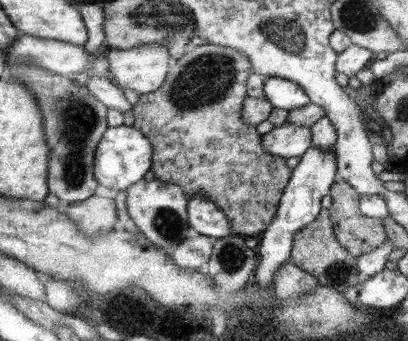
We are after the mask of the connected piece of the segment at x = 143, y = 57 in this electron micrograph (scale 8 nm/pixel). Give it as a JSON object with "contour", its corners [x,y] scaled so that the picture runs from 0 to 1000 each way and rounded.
{"contour":[[[385,123],[316,144],[260,144],[267,223],[292,255],[333,261],[343,276],[387,267],[409,235],[422,161],[407,132]]]}

